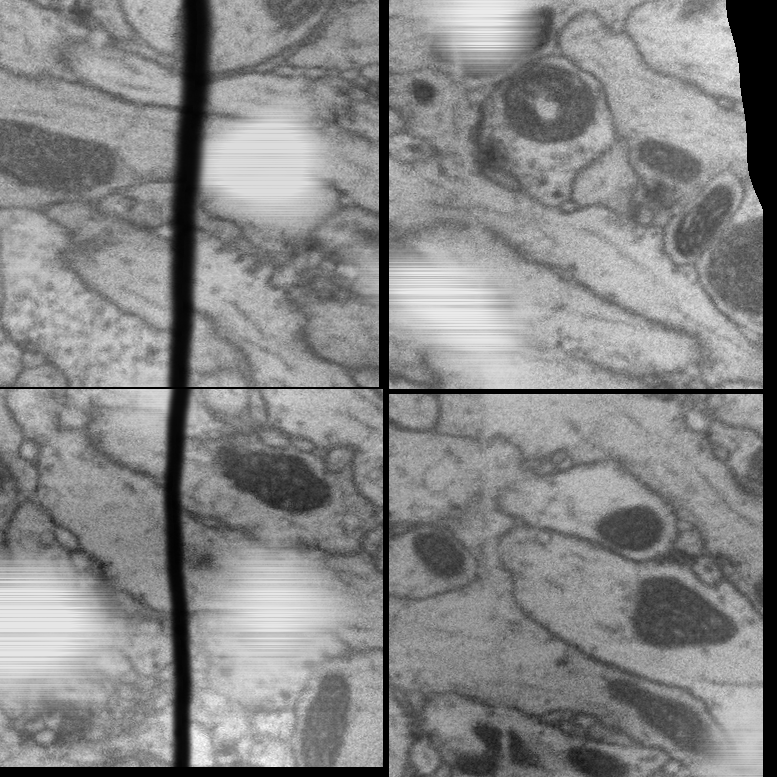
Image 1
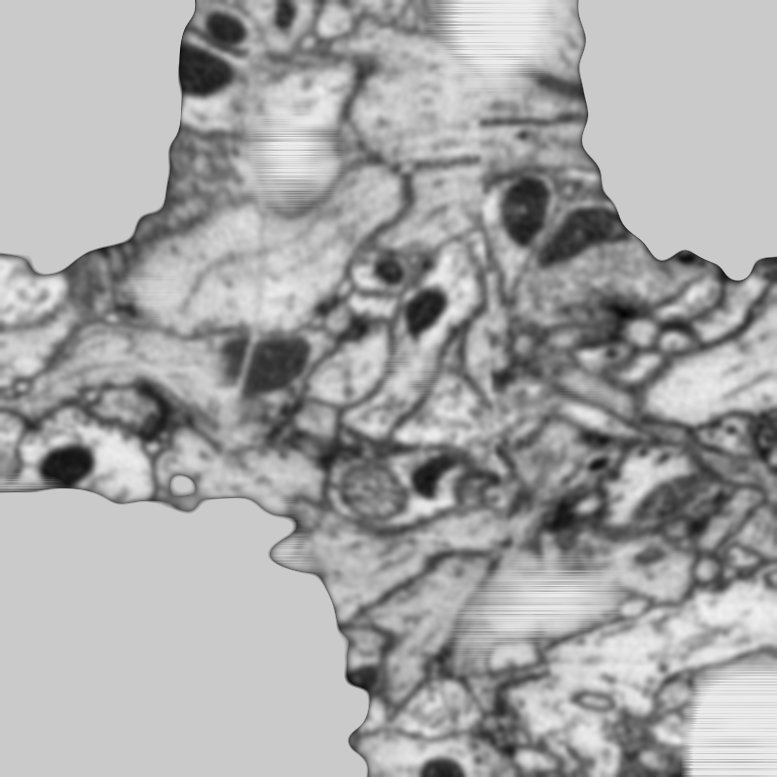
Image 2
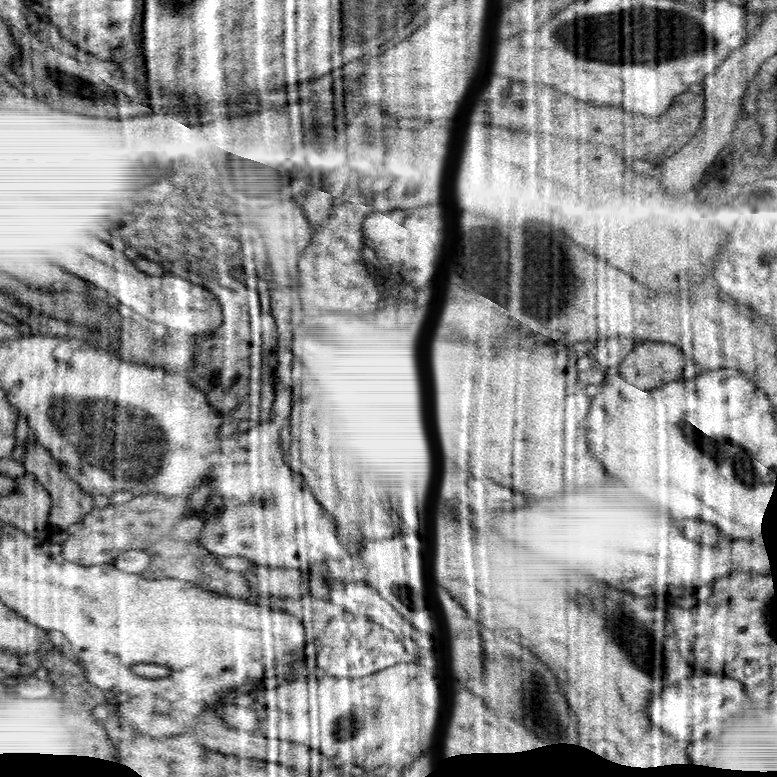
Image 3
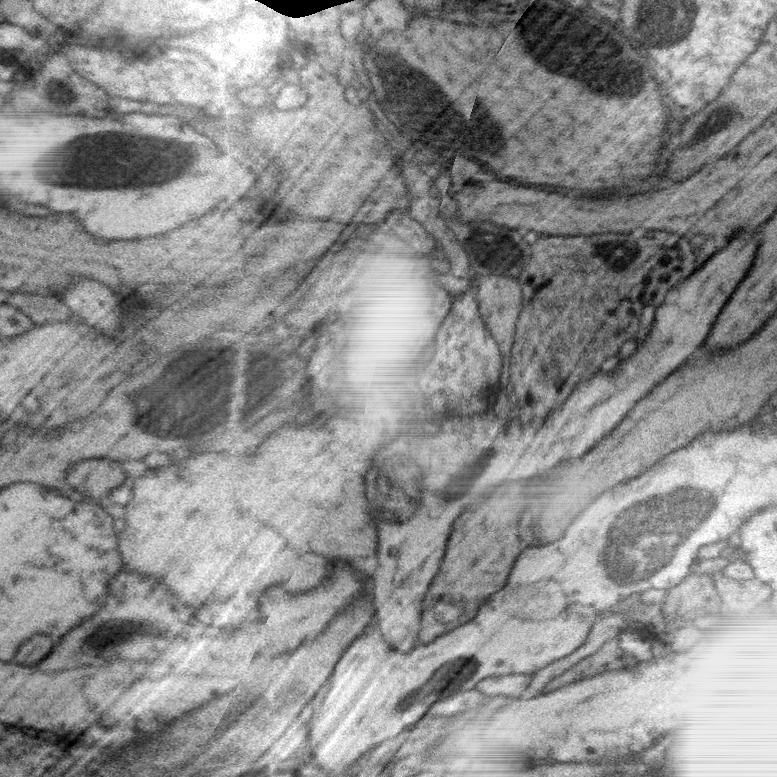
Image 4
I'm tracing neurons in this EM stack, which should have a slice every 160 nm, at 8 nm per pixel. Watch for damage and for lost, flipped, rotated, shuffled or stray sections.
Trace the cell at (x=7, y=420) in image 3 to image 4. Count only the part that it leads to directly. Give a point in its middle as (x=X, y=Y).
(x=775, y=556)

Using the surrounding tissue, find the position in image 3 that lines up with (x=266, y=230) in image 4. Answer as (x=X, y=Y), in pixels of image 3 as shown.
(x=511, y=111)

